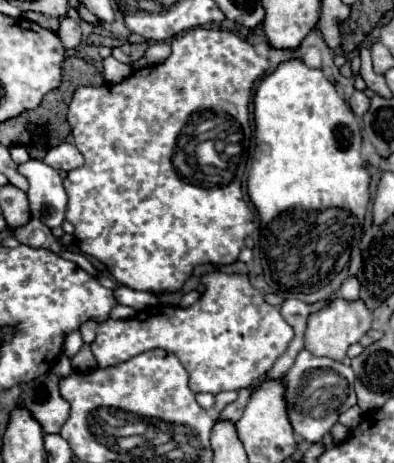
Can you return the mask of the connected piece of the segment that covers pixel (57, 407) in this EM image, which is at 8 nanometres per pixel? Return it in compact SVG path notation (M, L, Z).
M46 372L26 384L22 384L20 394L22 404L32 414L32 418L42 426L44 434L56 434L64 426L70 414L68 402L60 398L58 376Z

